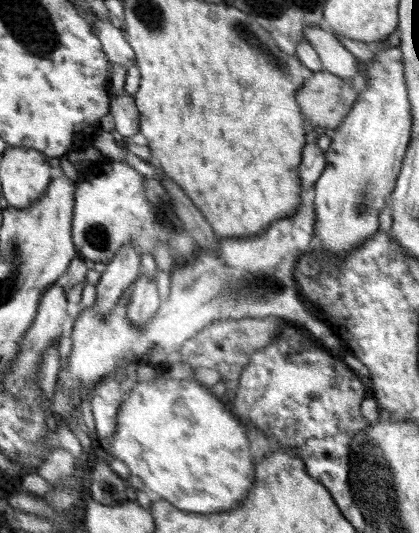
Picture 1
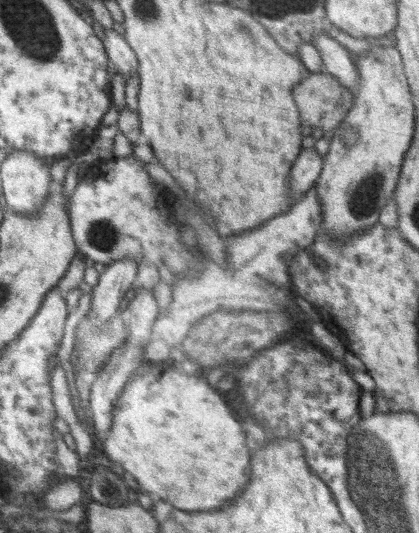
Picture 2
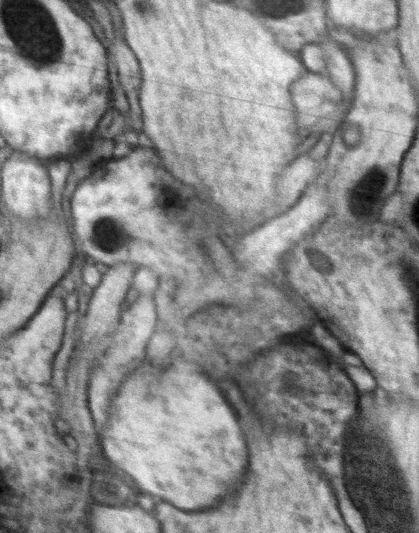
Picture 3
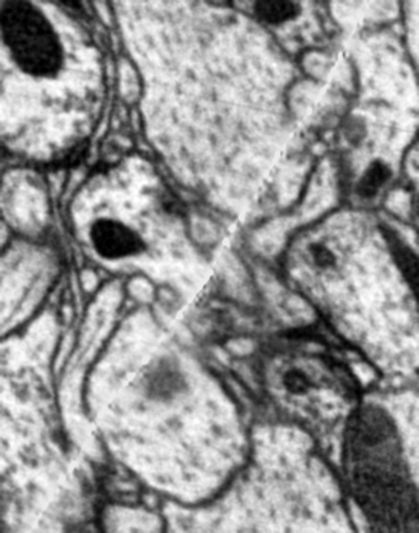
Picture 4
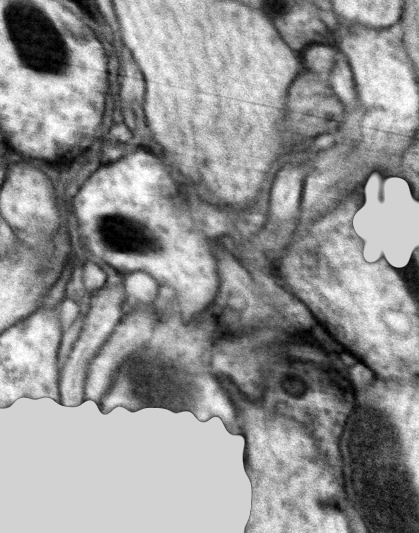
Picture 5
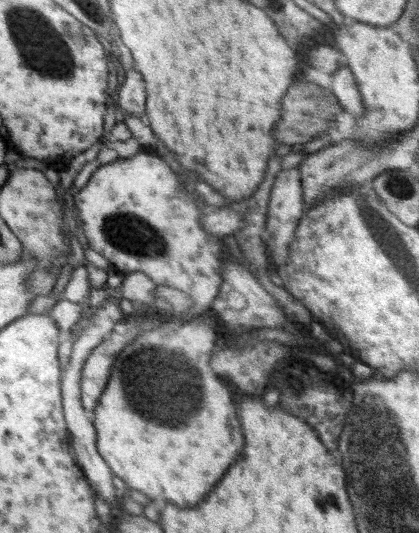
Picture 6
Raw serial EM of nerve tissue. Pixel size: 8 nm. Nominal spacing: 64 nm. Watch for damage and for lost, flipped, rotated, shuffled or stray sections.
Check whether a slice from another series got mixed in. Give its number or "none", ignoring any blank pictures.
none

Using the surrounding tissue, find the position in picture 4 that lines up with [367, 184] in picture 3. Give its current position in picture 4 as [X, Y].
[370, 179]

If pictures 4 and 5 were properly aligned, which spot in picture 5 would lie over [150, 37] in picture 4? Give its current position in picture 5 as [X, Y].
[153, 32]

